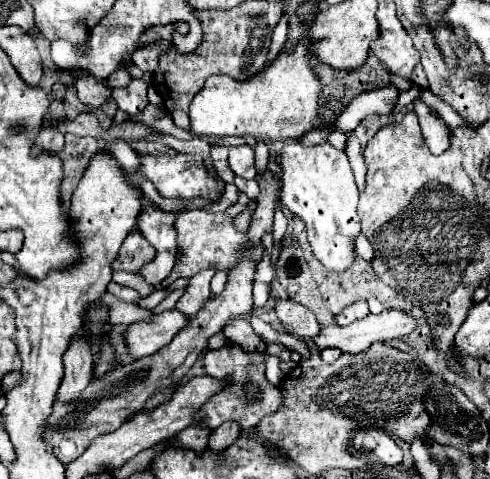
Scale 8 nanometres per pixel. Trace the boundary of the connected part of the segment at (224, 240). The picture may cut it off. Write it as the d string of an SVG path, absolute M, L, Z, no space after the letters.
M206 210L182 212L176 218L176 232L178 232L178 248L182 250L182 256L178 256L172 274L162 282L162 286L170 286L176 278L192 278L202 268L208 266L216 266L218 270L230 272L232 266L236 264L238 252L246 244L246 234L240 234L232 226L232 218L226 216L224 212L220 214L210 214Z

